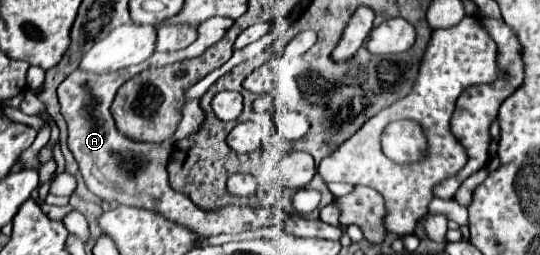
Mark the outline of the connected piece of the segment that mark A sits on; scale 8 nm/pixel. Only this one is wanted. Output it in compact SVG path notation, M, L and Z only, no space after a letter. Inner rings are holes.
M212 17L204 21L198 29L198 39L186 47L171 53L154 53L146 63L140 63L138 67L126 67L126 71L112 71L106 75L90 73L90 71L74 71L70 75L70 87L68 79L58 87L58 99L62 105L62 115L68 123L68 147L80 167L80 173L84 177L86 187L98 195L100 199L108 201L118 201L120 205L130 205L130 207L140 207L140 209L150 209L156 213L166 215L170 221L182 223L184 227L190 227L190 231L210 237L210 235L220 235L220 233L242 233L248 229L256 227L268 227L268 225L282 225L288 233L296 237L320 237L320 239L340 239L342 231L340 227L328 225L322 219L304 219L298 215L288 215L282 209L266 209L266 207L240 207L240 205L224 205L216 211L208 211L202 207L196 207L184 193L174 191L168 183L168 159L170 151L176 141L190 137L196 133L202 123L204 123L204 111L200 107L200 99L190 101L183 108L182 123L174 135L174 139L164 145L164 143L140 143L134 141L126 135L122 135L116 125L110 111L110 105L114 101L116 91L120 85L124 85L128 79L144 71L146 67L164 67L164 65L174 64L177 61L184 61L202 55L202 45L214 45L224 37L224 33L234 25L234 19L230 17ZM106 107L108 111L102 111Z

